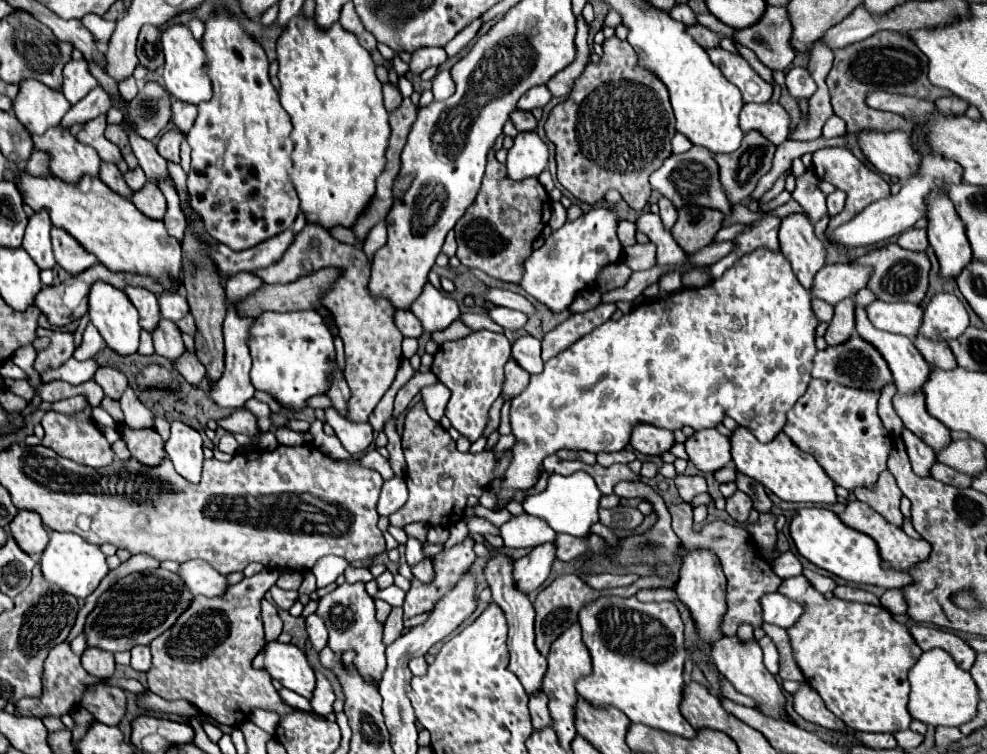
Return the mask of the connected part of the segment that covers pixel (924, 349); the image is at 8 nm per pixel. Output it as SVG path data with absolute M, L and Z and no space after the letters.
M916 335L914 345L922 353L922 357L928 361L928 365L940 367L940 369L954 369L956 367L956 359L954 359L954 353L948 347L948 343L944 343L944 341L928 341L928 337Z

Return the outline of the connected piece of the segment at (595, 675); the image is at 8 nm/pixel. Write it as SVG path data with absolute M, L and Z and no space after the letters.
M600 597L590 601L580 609L578 621L582 627L584 643L592 655L592 673L584 679L578 679L576 691L592 705L614 705L626 713L632 723L644 723L654 729L662 729L682 737L694 737L694 727L682 717L680 701L682 701L682 669L686 659L684 635L682 635L682 619L678 607L674 603L640 603L636 597Z

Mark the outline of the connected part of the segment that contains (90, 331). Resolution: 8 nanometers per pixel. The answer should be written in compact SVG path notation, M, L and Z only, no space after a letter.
M88 323L88 327L86 327L86 331L84 331L82 347L74 351L74 359L78 359L78 361L90 359L92 355L96 355L96 353L98 353L100 349L104 349L104 347L106 347L106 343L104 343L102 335L98 333L98 329L96 329L92 323Z

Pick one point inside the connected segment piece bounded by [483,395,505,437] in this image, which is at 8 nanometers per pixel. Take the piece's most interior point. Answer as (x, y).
(494, 413)

